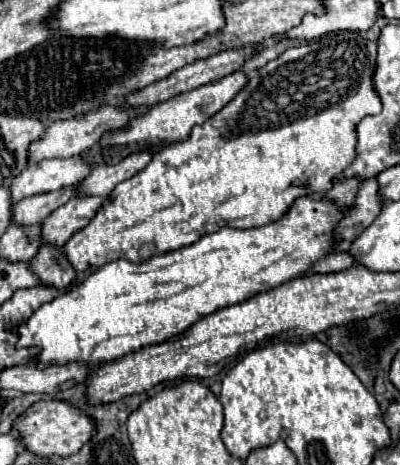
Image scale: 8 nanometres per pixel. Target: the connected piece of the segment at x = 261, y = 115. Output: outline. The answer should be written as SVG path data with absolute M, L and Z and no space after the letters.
M339 31L339 33L329 33L313 43L307 45L299 45L299 47L291 47L287 49L281 57L269 61L263 69L259 69L255 75L249 77L247 85L233 97L233 101L229 101L219 113L215 113L211 119L207 119L203 125L193 127L191 135L183 141L175 141L171 145L165 145L161 151L157 151L151 159L151 163L137 173L135 177L119 183L113 191L109 201L105 203L105 207L95 215L95 219L81 231L77 231L65 245L63 251L67 255L67 259L71 261L71 265L75 267L75 271L87 271L89 267L103 267L103 263L109 263L111 259L129 259L129 261L137 261L139 249L147 243L153 243L157 247L157 253L167 253L167 251L175 251L179 247L191 245L195 241L199 241L205 233L213 233L225 225L235 227L235 229L251 229L251 227L261 227L267 225L271 221L277 221L289 207L291 203L301 195L301 187L311 183L313 187L323 187L325 191L331 189L331 179L341 175L345 171L345 167L349 167L349 163L355 159L355 125L367 117L367 115L377 115L381 111L381 101L373 89L371 77L373 77L373 69L375 69L375 57L377 57L377 43L375 41L367 41L363 37L359 37L353 31Z

